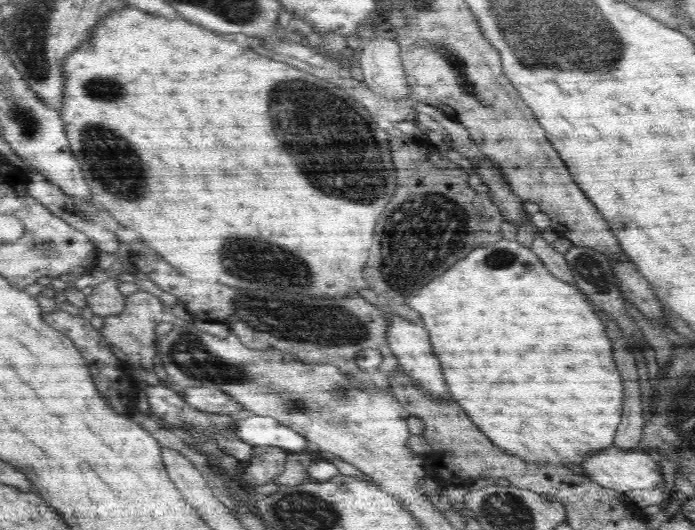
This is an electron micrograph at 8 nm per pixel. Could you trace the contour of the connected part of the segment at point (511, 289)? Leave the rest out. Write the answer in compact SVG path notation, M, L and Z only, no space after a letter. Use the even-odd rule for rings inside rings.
M500 237L497 241L492 242L492 246L472 250L464 260L456 262L456 266L452 266L452 270L448 270L440 278L432 280L416 296L406 298L405 302L410 308L420 312L420 316L426 322L434 354L442 362L444 376L448 380L452 396L458 400L458 404L464 408L464 412L480 426L480 430L498 448L534 464L546 461L546 463L566 467L570 464L580 466L580 458L587 455L584 452L588 452L588 448L602 449L614 444L614 436L616 436L618 424L622 422L622 412L624 412L622 410L622 406L624 406L624 382L622 382L620 370L614 362L612 342L606 336L604 322L594 311L592 303L588 301L583 291L576 285L552 275L546 268L544 261L531 248L522 246L518 241Z

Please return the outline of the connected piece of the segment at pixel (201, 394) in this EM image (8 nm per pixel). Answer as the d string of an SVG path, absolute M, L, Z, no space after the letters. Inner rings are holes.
M200 386L198 388L192 387L180 387L183 390L184 401L188 403L191 407L197 408L202 412L213 412L213 413L236 413L240 412L241 416L249 414L244 407L240 404L233 402L232 398L224 394L221 390L210 389L206 386Z

